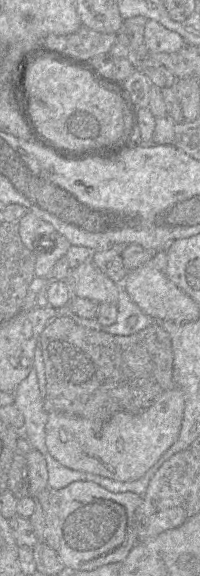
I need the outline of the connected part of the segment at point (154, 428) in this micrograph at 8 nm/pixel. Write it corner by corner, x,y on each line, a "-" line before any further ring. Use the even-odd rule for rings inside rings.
174,387
165,391
152,406
141,413
118,412
106,420
91,420
59,412
48,413
45,442
51,456
60,464
73,470
127,482
142,478
176,442
184,414
184,397
181,390

